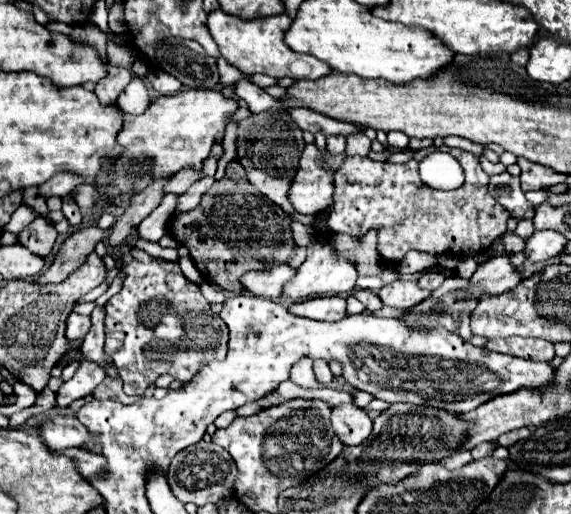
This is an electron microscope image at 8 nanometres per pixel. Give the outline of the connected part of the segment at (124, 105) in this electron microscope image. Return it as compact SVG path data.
M132 78L126 88L120 93L117 105L124 113L132 115L142 114L150 104L148 90L143 81Z

